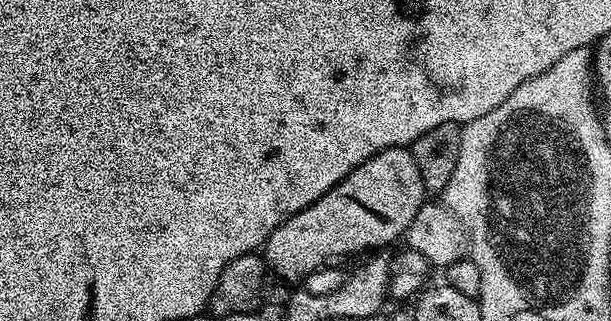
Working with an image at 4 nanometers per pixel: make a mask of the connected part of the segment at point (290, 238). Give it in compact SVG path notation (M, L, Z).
M387 148L362 162L362 166L358 166L350 174L346 174L346 178L342 178L338 186L322 194L322 198L306 206L306 210L279 224L263 244L262 255L267 267L275 275L289 282L297 282L296 280L310 275L315 268L322 267L327 260L332 260L335 256L352 256L355 252L384 250L387 244L394 243L399 236L401 239L407 233L410 222L414 222L414 214L418 214L425 202L422 174L418 174L418 162L414 162L411 151L408 148Z

